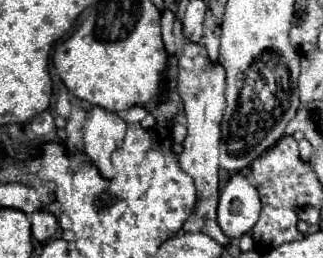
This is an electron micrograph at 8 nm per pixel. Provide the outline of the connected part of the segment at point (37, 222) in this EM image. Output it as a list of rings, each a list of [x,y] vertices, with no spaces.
[[[35,211],[31,215],[31,231],[37,241],[47,241],[47,239],[55,237],[57,229],[59,229],[59,223],[57,223],[55,215],[51,215],[47,211]]]

